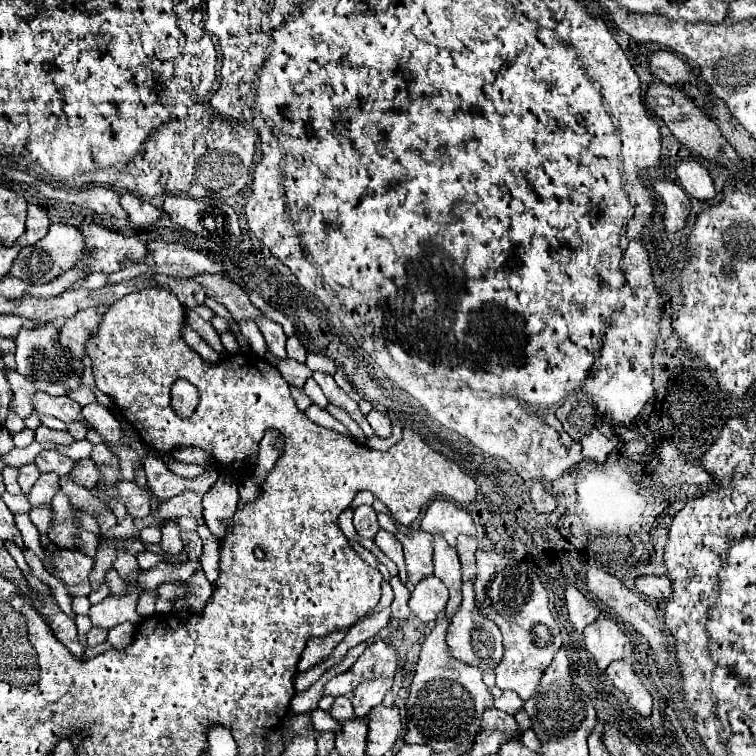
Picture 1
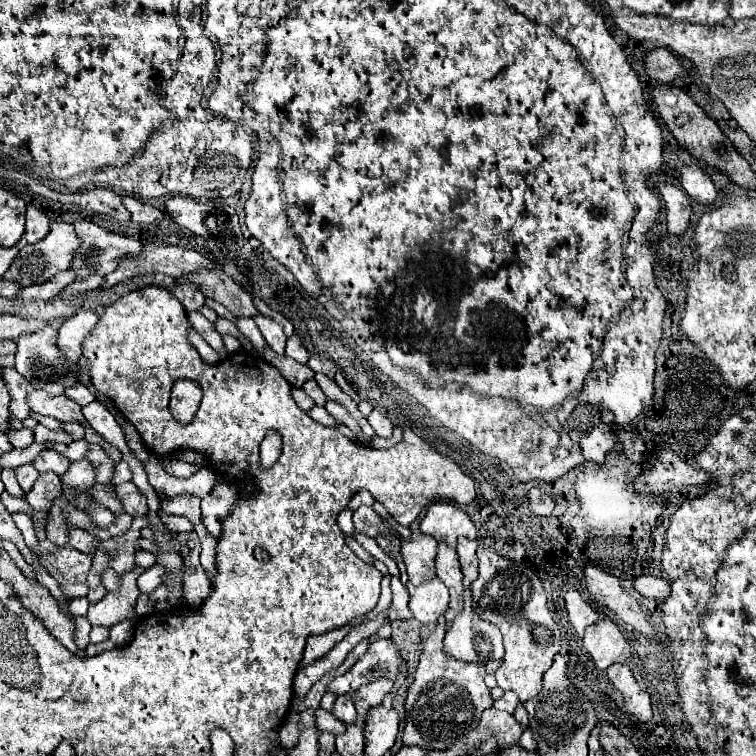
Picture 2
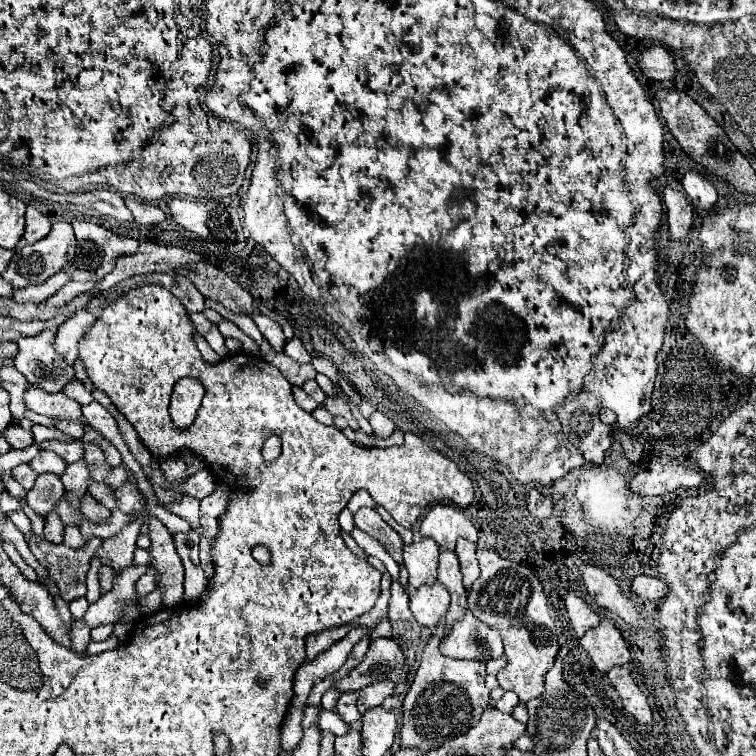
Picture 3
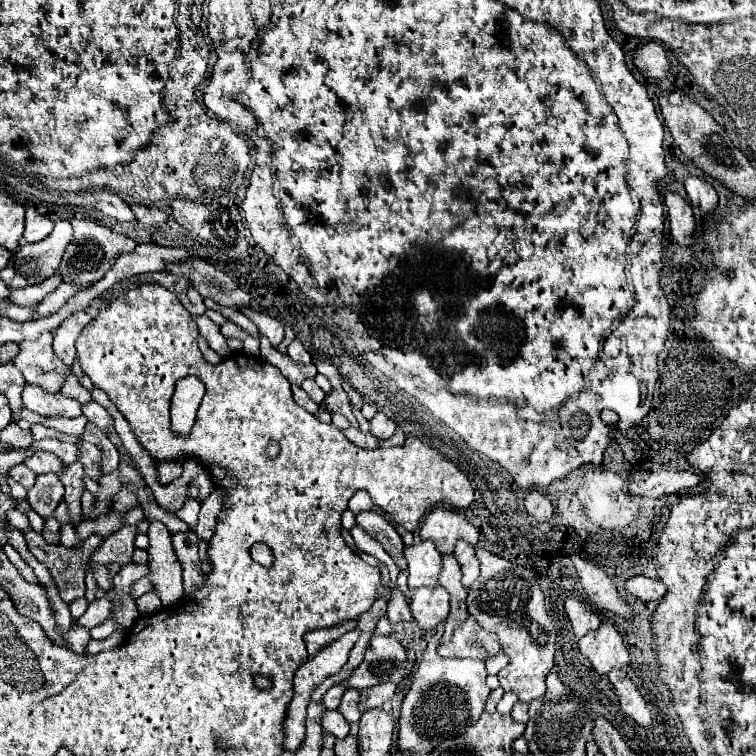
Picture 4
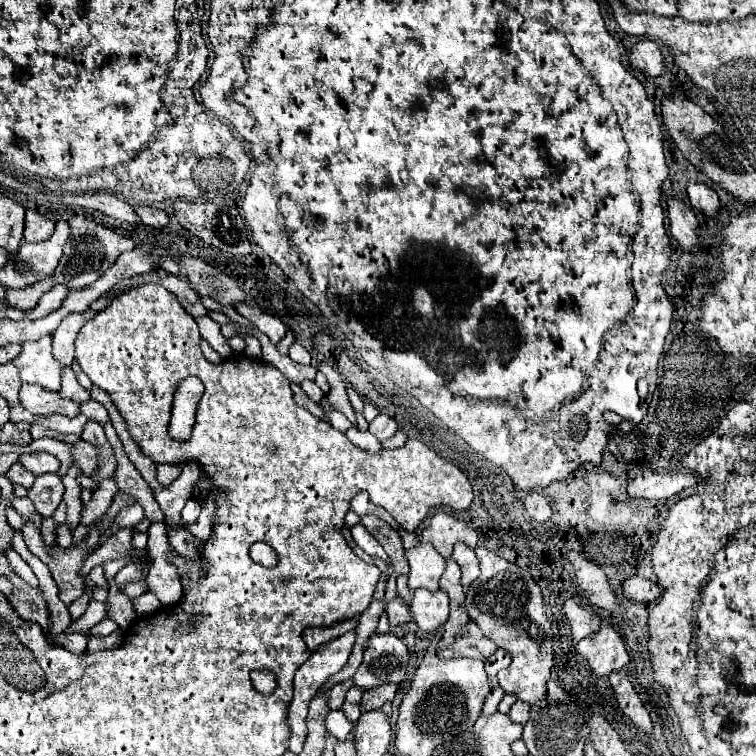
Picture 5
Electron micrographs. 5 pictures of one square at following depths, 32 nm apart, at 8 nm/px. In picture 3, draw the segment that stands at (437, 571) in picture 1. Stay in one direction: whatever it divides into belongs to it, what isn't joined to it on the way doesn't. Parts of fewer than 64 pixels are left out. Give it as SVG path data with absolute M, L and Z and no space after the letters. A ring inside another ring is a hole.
M440 552L440 568L438 568L438 582L444 584L444 588L448 588L452 602L450 602L450 610L446 614L446 636L452 630L454 620L458 620L460 616L464 616L466 612L466 588L462 586L462 572L460 572L460 564L454 552Z

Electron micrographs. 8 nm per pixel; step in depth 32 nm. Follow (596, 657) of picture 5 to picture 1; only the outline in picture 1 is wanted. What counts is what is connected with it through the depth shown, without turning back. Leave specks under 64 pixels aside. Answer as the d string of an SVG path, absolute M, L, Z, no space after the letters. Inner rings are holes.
M600 616L596 622L588 624L584 630L584 644L600 670L606 670L614 660L626 660L632 654L628 636L608 616Z

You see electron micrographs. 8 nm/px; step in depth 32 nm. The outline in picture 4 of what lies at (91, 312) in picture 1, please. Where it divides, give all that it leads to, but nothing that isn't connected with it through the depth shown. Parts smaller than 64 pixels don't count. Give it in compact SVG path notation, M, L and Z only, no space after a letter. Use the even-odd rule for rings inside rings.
M76 312L72 316L68 316L60 326L58 330L54 332L54 352L56 356L72 366L72 362L76 360L76 348L74 348L74 342L76 338L80 336L82 328L92 320L92 316L88 312Z

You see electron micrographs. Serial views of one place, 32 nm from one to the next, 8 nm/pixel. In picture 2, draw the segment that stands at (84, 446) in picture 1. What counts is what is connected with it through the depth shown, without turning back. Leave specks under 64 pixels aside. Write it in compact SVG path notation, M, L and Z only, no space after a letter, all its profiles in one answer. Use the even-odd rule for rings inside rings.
M78 440L78 442L72 442L72 444L48 442L46 448L52 448L52 450L56 450L58 454L64 454L64 458L68 458L70 462L76 462L76 460L80 460L80 458L86 456L86 452L88 452L88 442L86 442L86 440Z

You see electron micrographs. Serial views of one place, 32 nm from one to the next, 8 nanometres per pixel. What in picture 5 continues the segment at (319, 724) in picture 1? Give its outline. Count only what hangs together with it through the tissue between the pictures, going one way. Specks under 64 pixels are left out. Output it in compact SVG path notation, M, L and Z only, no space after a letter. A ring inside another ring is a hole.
M332 710L328 716L326 716L326 728L332 736L336 736L338 740L346 740L350 736L350 730L352 730L352 722L346 720L344 712L342 710Z

